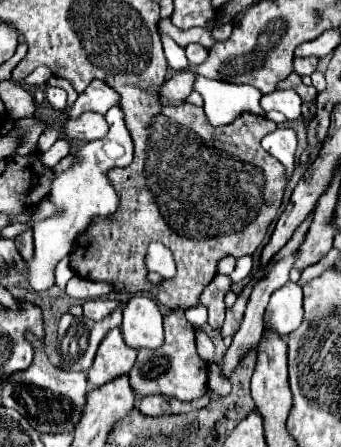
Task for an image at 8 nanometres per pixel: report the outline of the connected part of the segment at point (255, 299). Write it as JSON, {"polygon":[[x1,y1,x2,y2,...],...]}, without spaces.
{"polygon":[[296,254,280,260,276,266,272,266,272,270,268,272,268,276,264,280,260,280,250,296,244,320,240,324,240,330,234,334,234,340,230,344,230,348,224,354,224,360,220,362,220,374,222,378,230,378,230,374,234,372,234,368,238,366,238,362,258,346,262,330,264,330,264,310,268,304,268,298,274,290,278,290,278,286,284,286,288,282,288,272,292,270,296,260]]}

